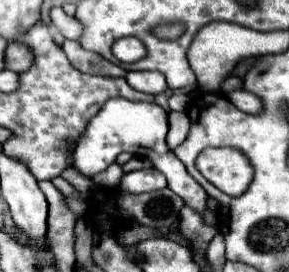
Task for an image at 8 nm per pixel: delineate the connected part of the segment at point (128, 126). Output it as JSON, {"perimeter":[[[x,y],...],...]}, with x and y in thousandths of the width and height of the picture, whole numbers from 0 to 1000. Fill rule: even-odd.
{"perimeter":[[[384,357],[363,371],[349,408],[308,445],[301,474],[273,504],[273,526],[260,540],[260,614],[301,643],[322,651],[349,629],[363,629],[384,599],[398,599],[398,577],[426,555],[474,570],[474,577],[509,577],[543,629],[557,629],[578,658],[578,688],[612,710],[647,761],[682,776],[702,813],[730,835],[751,835],[751,790],[744,776],[716,768],[716,732],[723,717],[702,702],[702,688],[647,636],[633,599],[599,570],[599,555],[578,540],[571,504],[585,489],[585,423],[578,408],[543,386],[543,379],[502,379],[502,371],[446,371],[433,357]]]}

